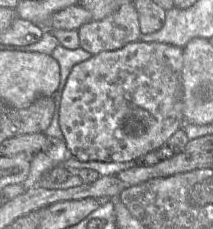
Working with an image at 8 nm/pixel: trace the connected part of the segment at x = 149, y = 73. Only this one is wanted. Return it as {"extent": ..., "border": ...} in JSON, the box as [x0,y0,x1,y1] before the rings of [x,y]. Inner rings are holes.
{"extent":[59,41,185,162],"border":[[[142,41],[130,42],[114,51],[102,51],[93,55],[88,60],[73,66],[62,92],[59,109],[59,125],[66,147],[81,162],[128,162],[136,160],[144,154],[158,150],[177,130],[185,125],[184,115],[182,113],[182,67],[183,48],[160,42],[145,43]]]}

